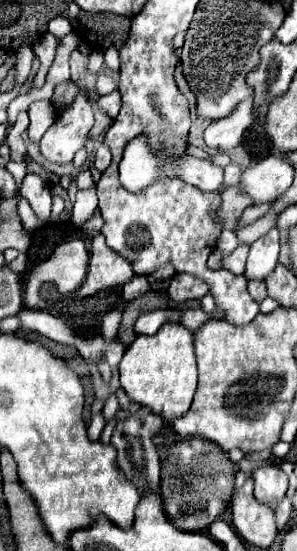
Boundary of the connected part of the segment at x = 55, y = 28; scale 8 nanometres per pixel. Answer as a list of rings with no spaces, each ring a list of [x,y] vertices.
[[[63,16],[53,18],[53,20],[47,24],[47,28],[49,28],[49,32],[51,32],[55,38],[59,38],[59,40],[71,32],[71,24],[69,24],[69,20],[63,18]]]

